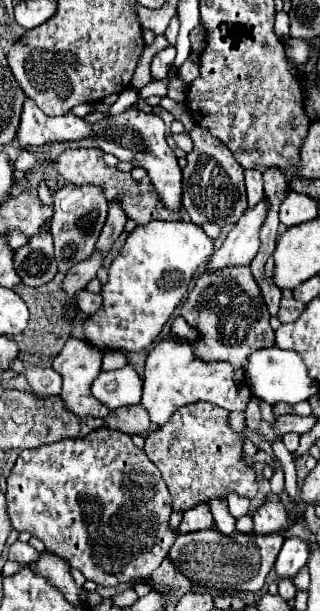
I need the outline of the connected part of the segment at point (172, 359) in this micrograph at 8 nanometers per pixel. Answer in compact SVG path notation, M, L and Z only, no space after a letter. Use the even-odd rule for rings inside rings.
M162 340L158 342L144 366L144 390L142 390L142 400L140 404L146 408L150 414L150 420L154 426L162 426L168 422L168 418L186 404L192 402L212 402L228 412L246 412L246 406L252 398L252 392L244 380L244 370L234 370L226 362L202 362L194 356L192 348L188 344L172 342L172 340Z

